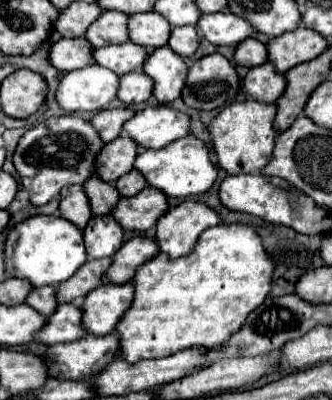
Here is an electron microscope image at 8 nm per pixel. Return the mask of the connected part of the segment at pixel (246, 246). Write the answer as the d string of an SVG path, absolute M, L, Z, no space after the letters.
M229 223L209 227L201 241L195 245L189 257L171 259L165 253L159 253L153 261L141 265L133 279L135 283L135 299L129 307L129 313L117 325L117 333L121 339L121 357L129 363L153 357L167 357L169 353L177 353L181 349L203 345L217 347L225 345L237 329L245 323L245 317L265 301L271 291L273 277L273 261L269 261L269 253L265 253L263 241L257 231L243 223Z

